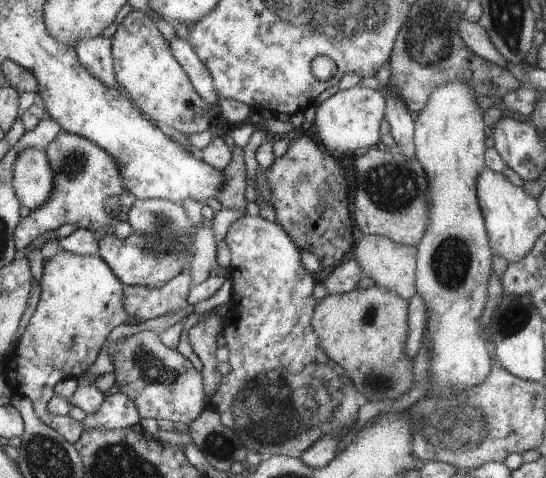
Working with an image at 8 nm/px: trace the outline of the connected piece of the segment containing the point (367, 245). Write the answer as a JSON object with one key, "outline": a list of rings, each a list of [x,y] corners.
{"outline":[[[363,234],[360,241],[355,241],[351,247],[353,260],[362,270],[364,277],[369,277],[379,287],[394,291],[409,301],[416,294],[416,265],[417,252],[415,246],[406,246],[383,236]]]}

